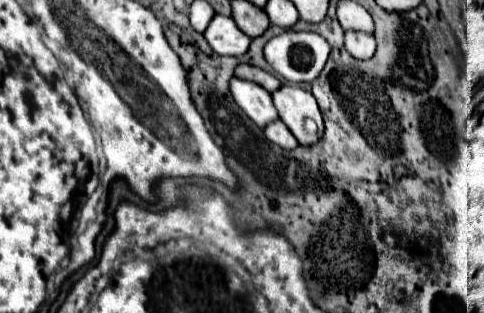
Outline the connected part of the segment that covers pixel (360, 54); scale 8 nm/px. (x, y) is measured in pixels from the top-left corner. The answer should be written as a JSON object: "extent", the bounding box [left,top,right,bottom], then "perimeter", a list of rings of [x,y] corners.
{"extent":[345,32,375,60],"perimeter":[[[345,32],[345,50],[357,60],[369,60],[375,54],[375,38],[371,34]]]}

